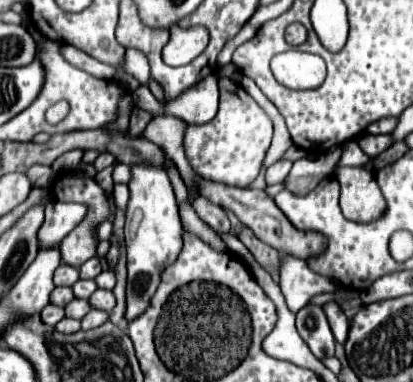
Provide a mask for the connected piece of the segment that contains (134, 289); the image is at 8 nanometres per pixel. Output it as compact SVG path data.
M133 166L133 180L129 182L131 200L127 206L125 222L125 248L127 248L127 310L125 320L131 322L141 316L159 282L163 270L173 264L183 250L183 226L173 194L169 176L153 166Z

